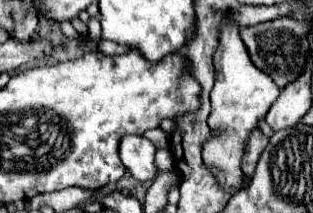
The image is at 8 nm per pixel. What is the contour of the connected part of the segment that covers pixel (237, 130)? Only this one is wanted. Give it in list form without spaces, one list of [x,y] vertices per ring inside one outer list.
[[[232,23],[224,25],[224,29],[222,29],[220,45],[214,53],[214,67],[216,67],[216,83],[210,93],[212,113],[208,117],[208,125],[212,129],[220,131],[220,135],[204,143],[202,157],[204,157],[204,163],[216,175],[218,183],[224,189],[232,191],[242,179],[240,159],[242,159],[244,141],[248,139],[250,131],[258,125],[258,119],[268,113],[270,105],[280,95],[280,89],[268,75],[262,75],[262,71],[258,71],[258,67],[254,67],[254,63],[248,57],[246,45],[242,43],[242,39],[238,35],[238,29]]]

